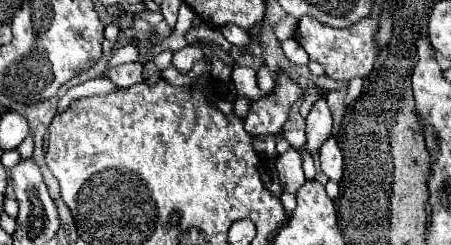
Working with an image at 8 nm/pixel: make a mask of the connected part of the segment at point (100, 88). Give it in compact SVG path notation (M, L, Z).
M99 77L99 79L85 81L85 83L77 85L77 87L71 87L59 99L57 113L63 113L71 105L71 101L77 101L77 99L83 99L83 97L91 97L91 95L107 95L107 93L113 93L113 91L119 91L119 87L115 83L111 83L107 77Z

